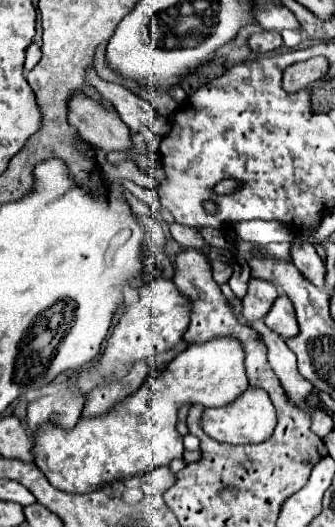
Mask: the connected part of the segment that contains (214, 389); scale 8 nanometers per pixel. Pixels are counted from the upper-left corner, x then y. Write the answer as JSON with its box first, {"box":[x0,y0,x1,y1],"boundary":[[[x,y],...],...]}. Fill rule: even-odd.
{"box":[33,337,247,493],"boundary":[[[229,337],[213,339],[203,345],[191,345],[183,353],[179,353],[167,367],[160,371],[152,370],[139,387],[125,401],[119,401],[113,411],[97,415],[97,417],[81,417],[75,427],[63,429],[55,423],[43,423],[33,435],[33,459],[35,465],[43,471],[43,475],[53,483],[53,487],[67,493],[89,493],[101,485],[111,481],[127,479],[133,475],[145,475],[155,467],[169,465],[169,461],[183,455],[183,437],[175,429],[177,411],[185,403],[201,403],[205,407],[223,407],[233,403],[247,387],[247,375],[243,365],[243,349],[241,343]]]}

